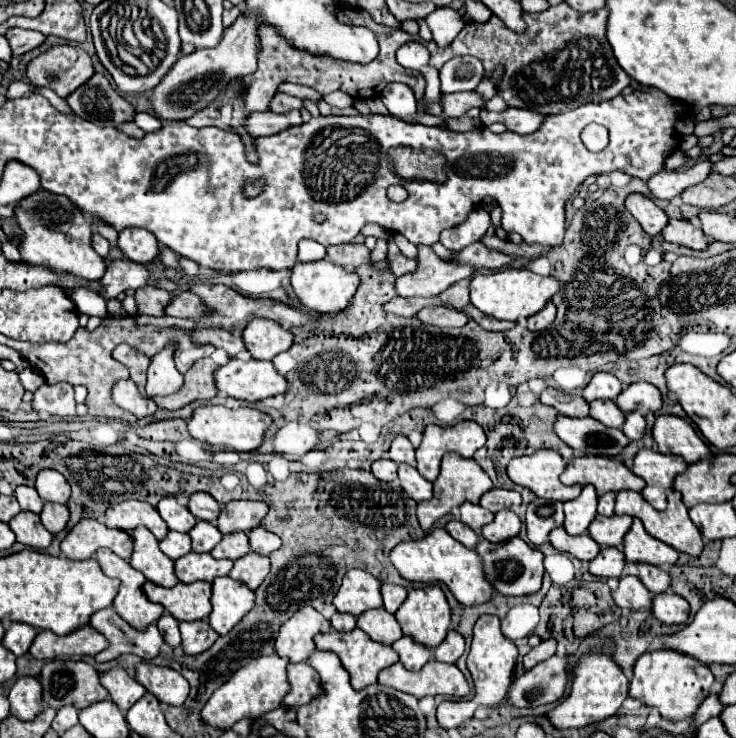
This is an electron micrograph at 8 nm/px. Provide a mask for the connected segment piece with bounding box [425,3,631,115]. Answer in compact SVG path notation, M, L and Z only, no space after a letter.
M559 3L557 7L549 7L541 13L523 13L523 19L527 29L521 35L507 28L497 15L493 15L485 23L465 23L461 33L447 49L439 49L433 41L427 41L425 47L431 53L431 65L441 69L453 57L473 55L481 59L485 77L491 77L495 67L503 65L501 97L505 103L509 107L531 109L541 115L565 113L583 103L613 99L629 85L629 75L621 71L605 39L605 9L577 13L567 7L567 3Z

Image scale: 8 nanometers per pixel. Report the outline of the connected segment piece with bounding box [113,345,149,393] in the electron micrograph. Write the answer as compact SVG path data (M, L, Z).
M121 345L115 349L115 355L113 355L117 361L121 361L129 373L131 373L131 381L141 389L143 393L143 387L145 387L145 371L149 367L149 357L133 351L131 347L127 345Z

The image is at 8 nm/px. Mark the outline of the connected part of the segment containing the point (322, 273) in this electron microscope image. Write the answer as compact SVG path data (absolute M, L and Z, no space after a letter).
M327 259L311 261L311 263L299 261L299 263L295 263L295 267L291 271L291 285L303 307L309 307L319 313L337 313L349 305L351 297L355 295L355 291L359 287L359 277L353 271L333 265Z

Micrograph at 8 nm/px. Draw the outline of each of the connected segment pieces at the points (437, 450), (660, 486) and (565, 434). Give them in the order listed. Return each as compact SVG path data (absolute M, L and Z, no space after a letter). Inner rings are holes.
M459 421L447 427L431 423L425 427L423 441L417 447L417 469L425 479L435 481L439 475L441 457L447 451L455 451L461 457L473 457L485 441L485 431L475 421Z
M641 449L633 461L633 473L645 479L645 489L641 495L657 509L667 507L667 491L673 487L675 475L683 473L687 463L679 455L661 455L653 449Z
M557 415L553 425L557 437L569 447L589 455L619 455L629 443L621 429L609 429L591 417L567 417Z

